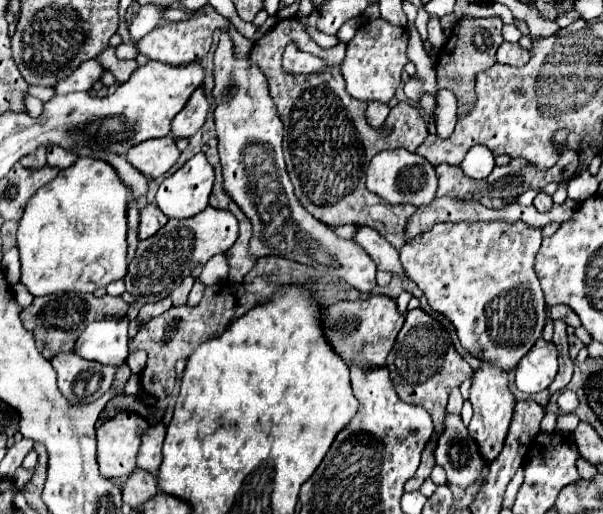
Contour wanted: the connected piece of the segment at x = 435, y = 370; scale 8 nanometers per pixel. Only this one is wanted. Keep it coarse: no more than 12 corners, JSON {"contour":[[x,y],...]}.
{"contour":[[407,312],[387,356],[397,396],[431,414],[435,434],[405,492],[435,466],[447,396],[473,376],[449,334]]}

